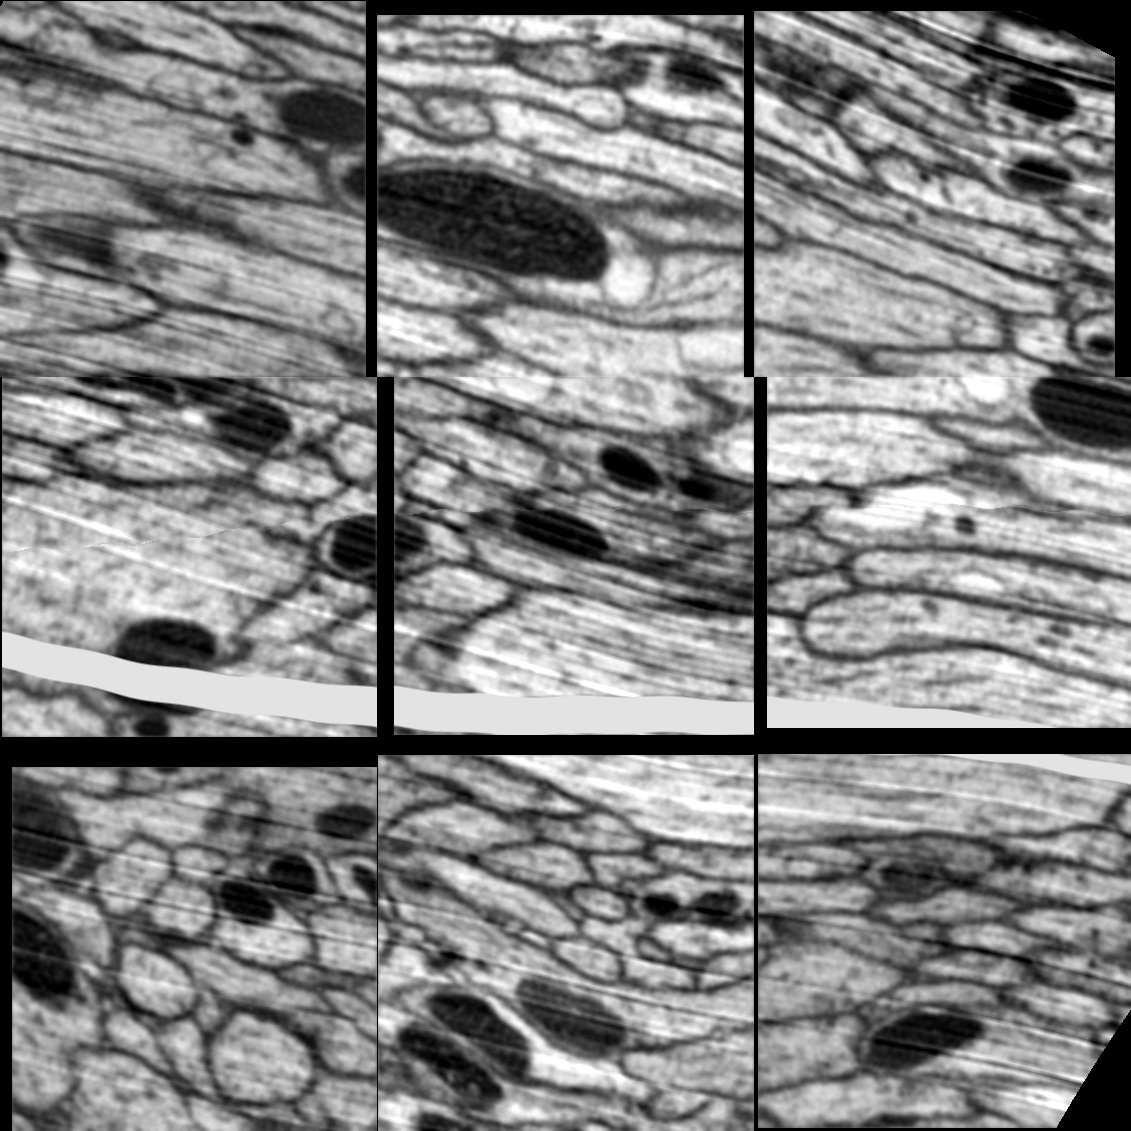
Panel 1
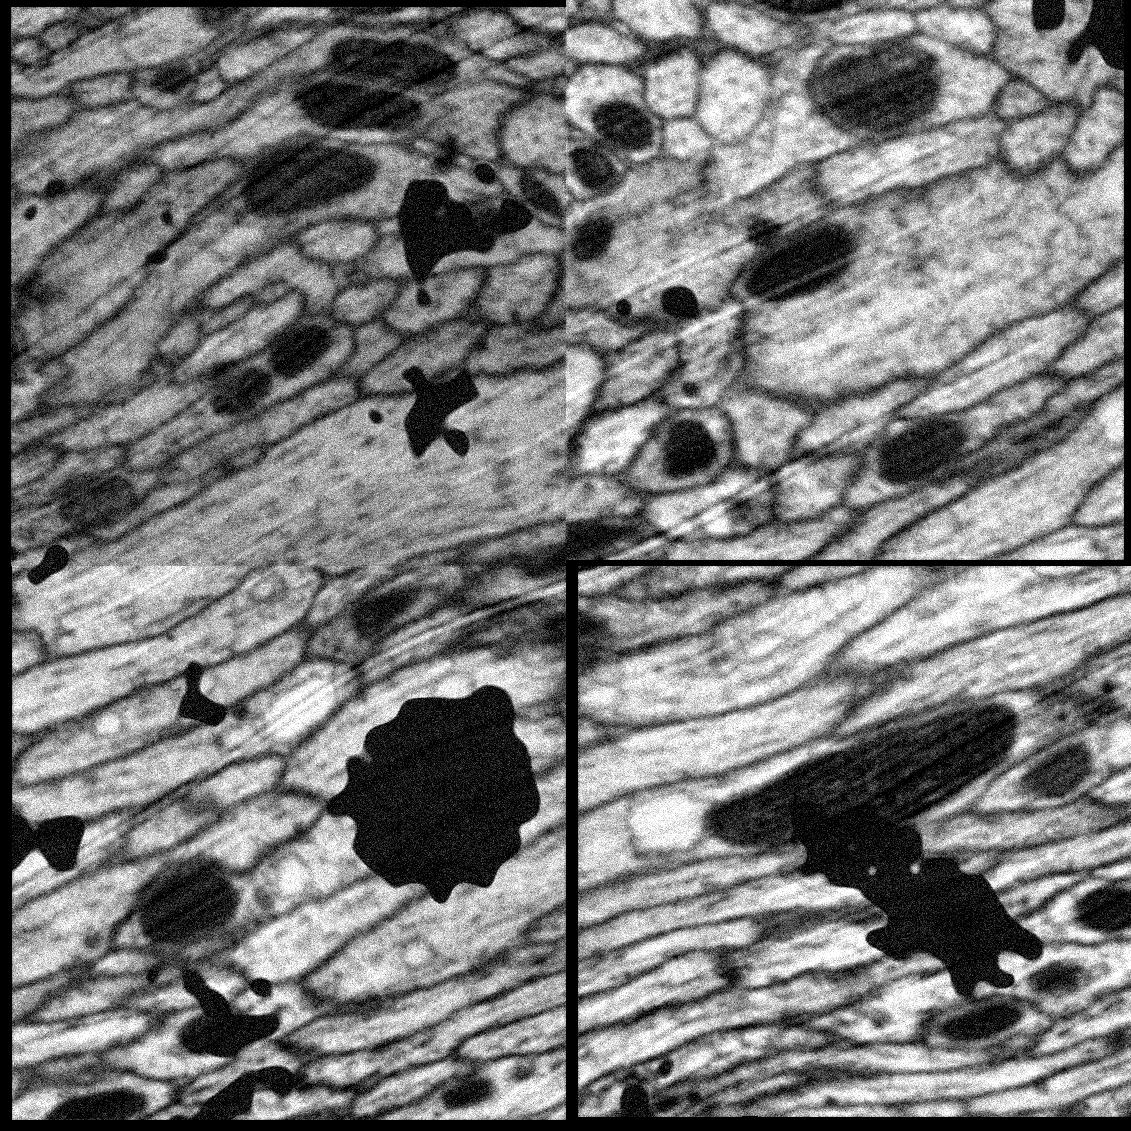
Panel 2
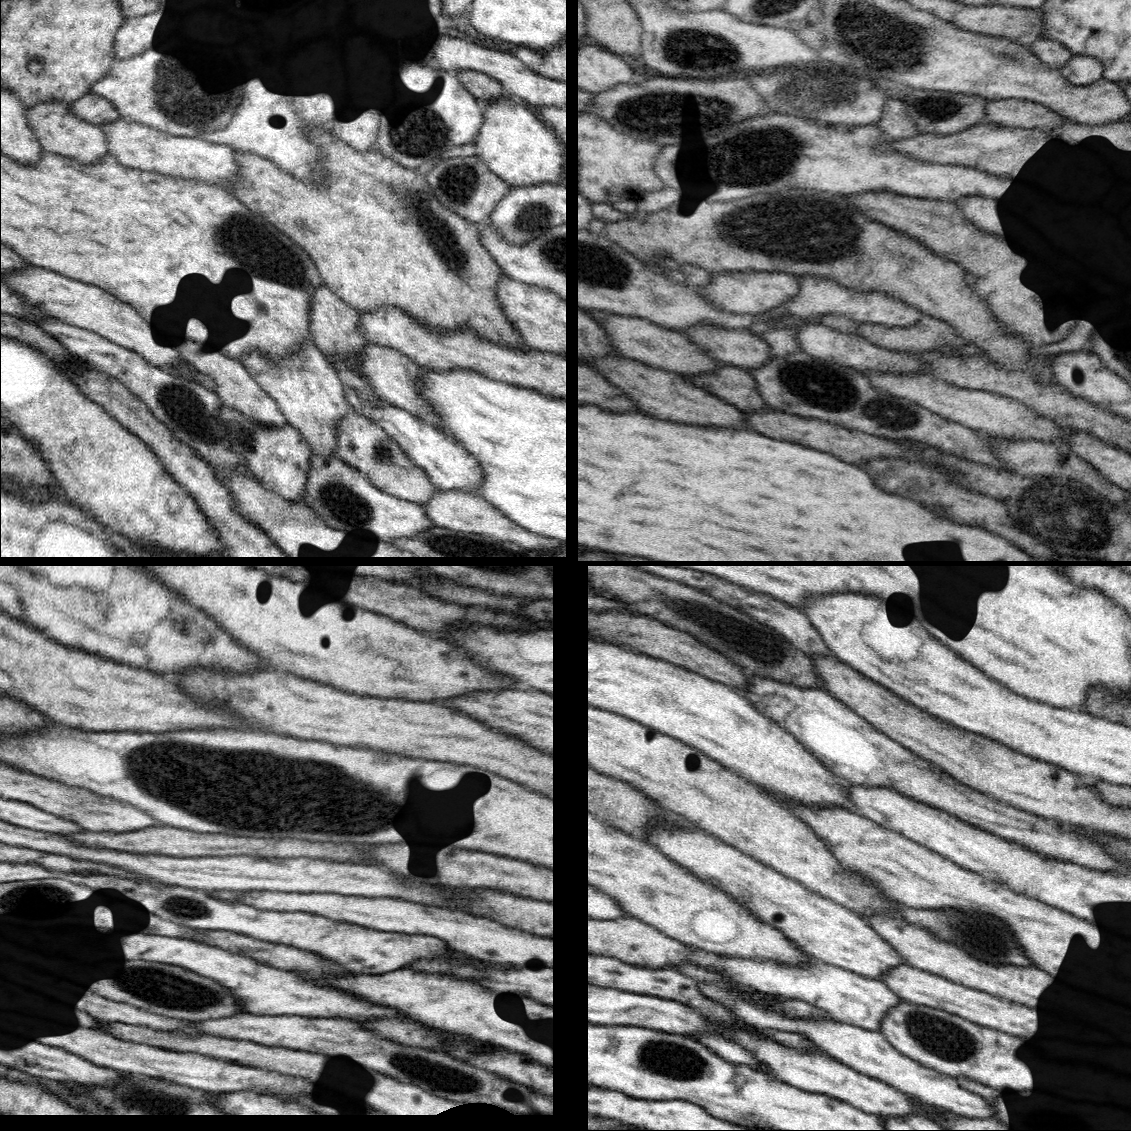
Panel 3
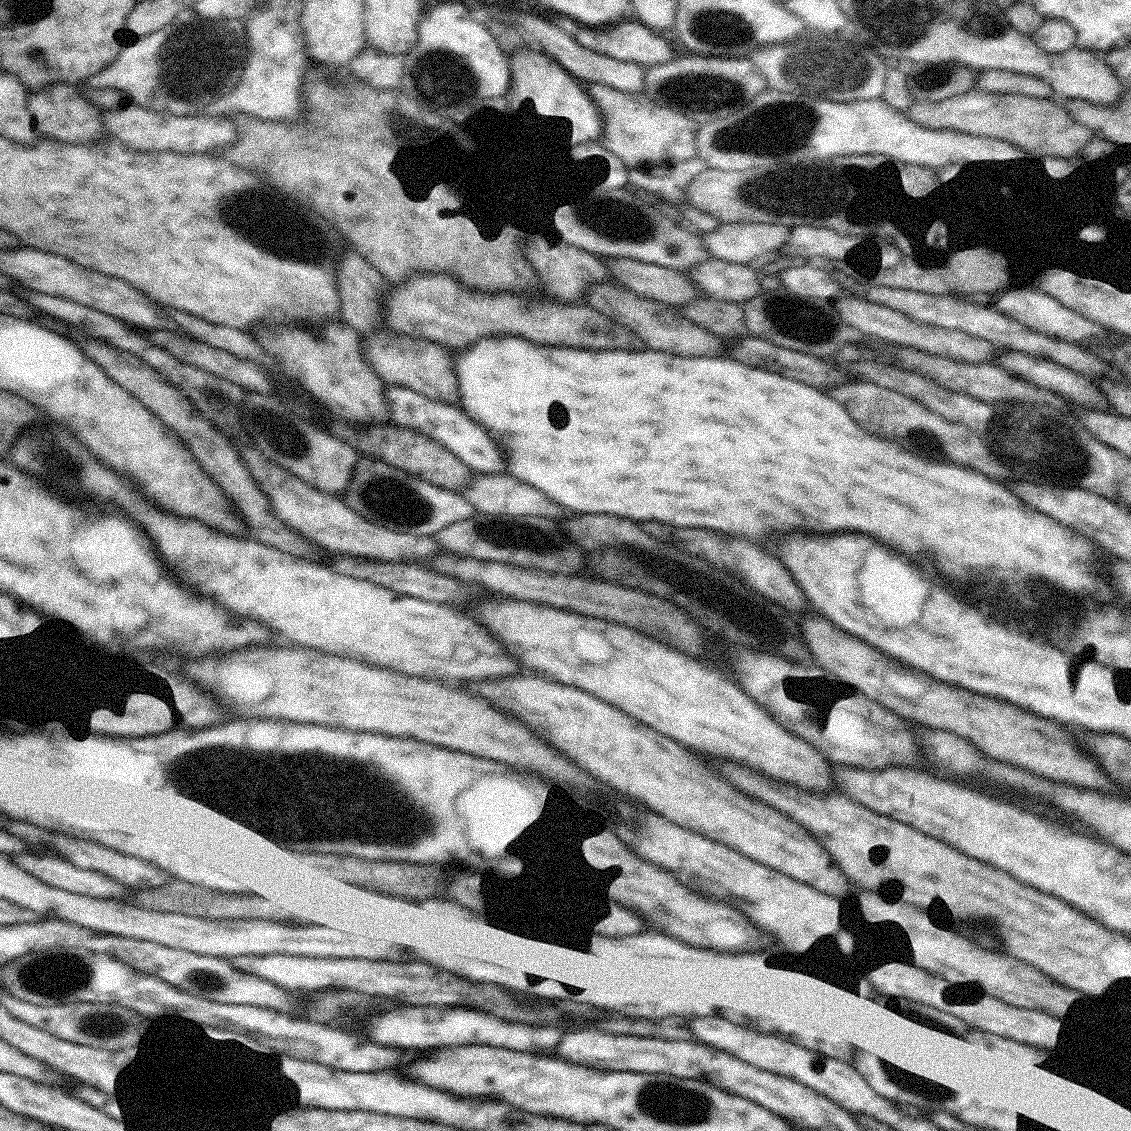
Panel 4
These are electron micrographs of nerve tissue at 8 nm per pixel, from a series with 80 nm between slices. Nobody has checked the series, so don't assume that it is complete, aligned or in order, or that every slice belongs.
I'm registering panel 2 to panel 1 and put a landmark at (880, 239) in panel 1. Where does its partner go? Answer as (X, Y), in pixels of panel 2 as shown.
(441, 1008)

